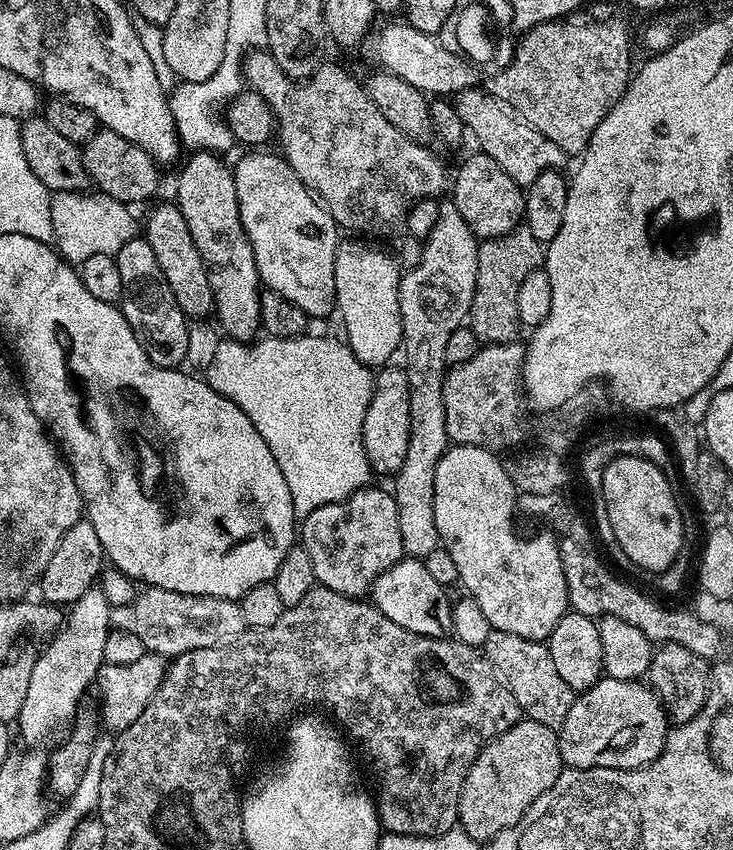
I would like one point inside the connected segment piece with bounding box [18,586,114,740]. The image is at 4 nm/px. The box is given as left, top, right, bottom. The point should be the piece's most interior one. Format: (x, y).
(69, 666)

